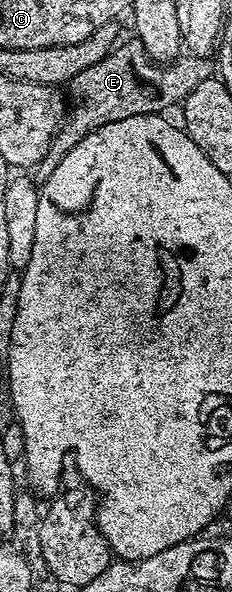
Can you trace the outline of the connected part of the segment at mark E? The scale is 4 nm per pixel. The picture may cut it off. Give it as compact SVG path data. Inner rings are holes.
M137 40L120 41L104 58L97 60L93 68L85 68L85 72L77 72L73 80L68 82L65 90L73 105L68 109L59 131L49 144L49 152L45 152L42 160L33 168L36 183L43 183L53 176L53 168L69 156L69 152L87 134L97 128L109 124L113 120L129 120L129 116L145 116L146 114L163 114L170 106L178 107L201 84L201 80L212 77L213 66L203 56L180 56L170 64L160 64L151 58Z

